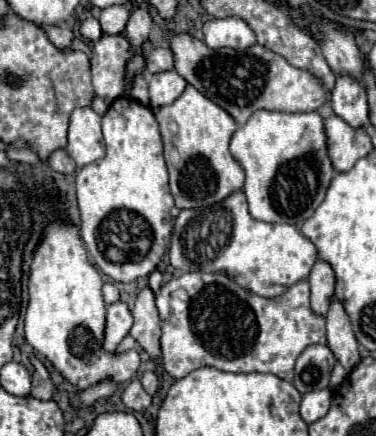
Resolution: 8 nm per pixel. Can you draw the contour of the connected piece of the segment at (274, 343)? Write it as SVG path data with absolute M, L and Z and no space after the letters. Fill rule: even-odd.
M192 271L174 275L156 295L156 307L162 321L162 361L164 371L174 379L182 379L198 367L210 365L230 373L272 373L280 379L294 379L294 363L298 355L314 343L326 345L326 317L316 315L310 307L308 279L288 287L282 295L266 299L244 287L224 273Z

